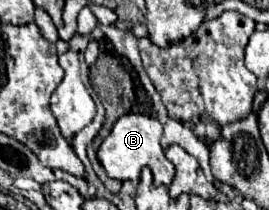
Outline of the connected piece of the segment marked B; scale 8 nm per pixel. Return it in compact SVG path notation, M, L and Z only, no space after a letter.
M128 113L116 121L110 135L100 145L98 159L104 165L108 177L112 179L138 183L142 167L150 167L154 175L154 183L168 187L170 181L174 179L174 165L164 157L164 149L160 147L160 137L162 137L162 125L158 119L140 113Z

